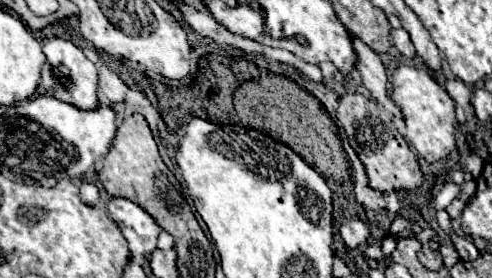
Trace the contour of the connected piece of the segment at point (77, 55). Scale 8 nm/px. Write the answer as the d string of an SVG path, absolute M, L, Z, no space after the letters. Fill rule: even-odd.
M52 39L42 49L44 49L44 55L48 61L42 67L40 85L48 91L48 95L52 95L64 103L70 103L78 109L84 109L84 111L96 109L98 107L98 97L96 97L98 73L96 73L94 63L90 59L86 59L82 49L78 49L74 43L64 41L64 39Z

